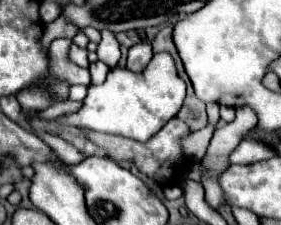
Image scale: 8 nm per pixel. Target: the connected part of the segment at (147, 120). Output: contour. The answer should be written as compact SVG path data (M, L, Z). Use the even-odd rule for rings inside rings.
M158 53L148 63L142 75L130 69L112 69L104 83L90 85L82 109L70 117L60 117L62 123L86 127L104 133L124 135L136 141L148 141L180 111L186 95L186 85L178 77L174 59L168 53Z

